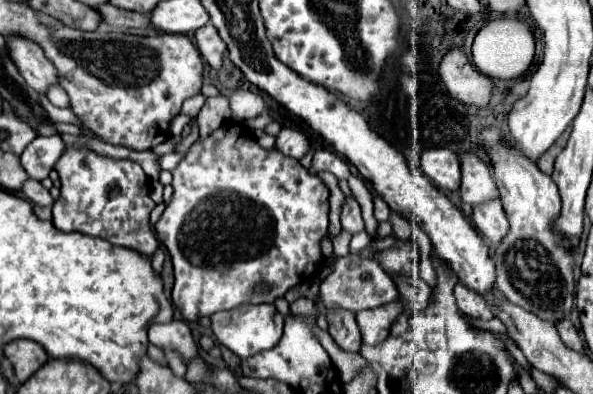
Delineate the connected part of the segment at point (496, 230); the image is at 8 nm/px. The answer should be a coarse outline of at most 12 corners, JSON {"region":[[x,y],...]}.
{"region":[[500,199],[476,205],[474,227],[492,245],[508,235]]}

